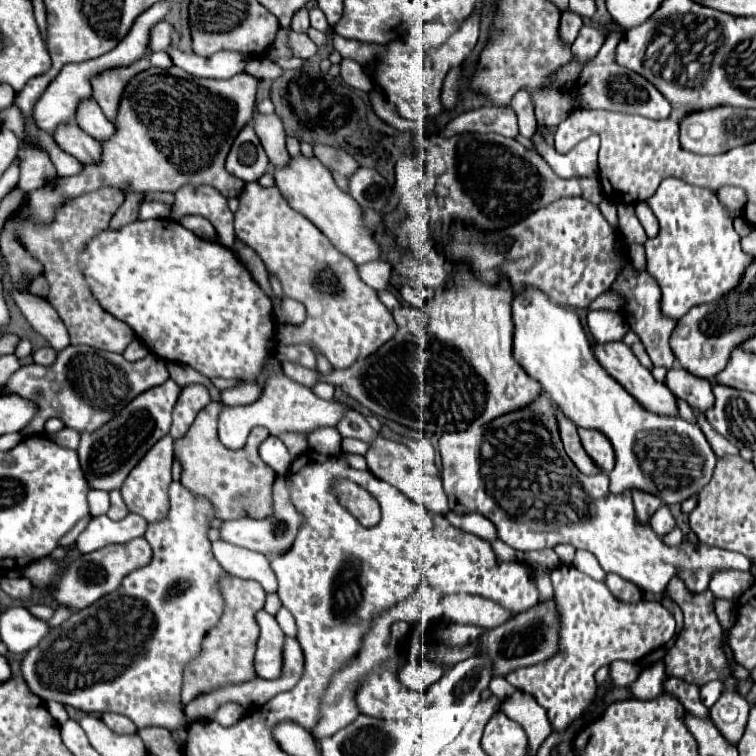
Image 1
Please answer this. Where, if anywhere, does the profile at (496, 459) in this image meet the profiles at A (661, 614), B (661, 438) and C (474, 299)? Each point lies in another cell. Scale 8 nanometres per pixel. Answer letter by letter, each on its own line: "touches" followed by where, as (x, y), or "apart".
A: touches (651, 600)
B: touches (612, 491)
C: touches (516, 410)

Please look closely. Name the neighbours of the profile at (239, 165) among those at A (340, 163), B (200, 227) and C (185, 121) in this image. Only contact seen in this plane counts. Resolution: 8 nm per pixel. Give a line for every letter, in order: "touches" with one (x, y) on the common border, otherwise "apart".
A: apart
B: apart
C: touches (227, 156)

